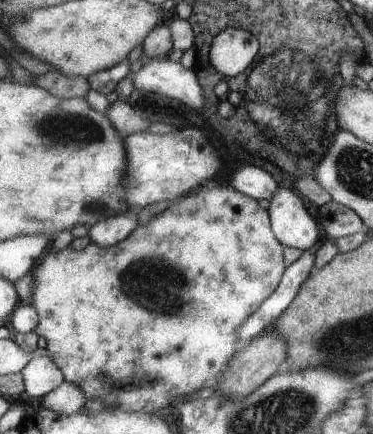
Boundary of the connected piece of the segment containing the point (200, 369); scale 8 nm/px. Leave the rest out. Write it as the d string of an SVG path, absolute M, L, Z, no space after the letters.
M212 182L202 183L194 191L180 196L172 207L168 207L163 213L159 213L148 222L147 225L137 226L126 239L109 247L98 247L91 242L84 249L75 250L71 246L64 247L60 251L51 251L42 256L42 261L31 272L35 273L32 281L32 301L30 306L37 312L38 326L34 329L39 337L44 337L48 344L48 351L52 355L52 361L62 371L66 384L80 387L84 395L90 399L100 399L107 407L117 408L126 412L144 412L150 414L160 413L162 407L168 407L170 401L178 403L186 395L192 395L194 391L200 391L206 381L216 379L224 367L224 363L236 352L234 343L236 327L242 325L242 321L252 315L258 307L274 293L280 279L288 265L285 263L285 247L274 235L272 224L268 219L268 213L260 207L256 199L242 194L240 191L226 185L217 185Z

